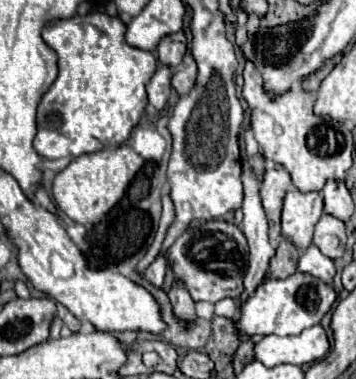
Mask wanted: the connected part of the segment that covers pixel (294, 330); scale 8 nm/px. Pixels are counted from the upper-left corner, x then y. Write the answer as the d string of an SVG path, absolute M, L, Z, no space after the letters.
M295 272L291 278L285 280L275 280L267 278L263 284L257 286L257 290L243 302L237 320L233 320L235 334L241 336L267 336L267 334L277 334L277 336L295 336L303 332L309 326L319 324L319 320L325 316L325 312L331 308L331 304L337 300L337 294L333 286L327 286L325 282L319 282L317 278L311 278L309 274L299 274Z

